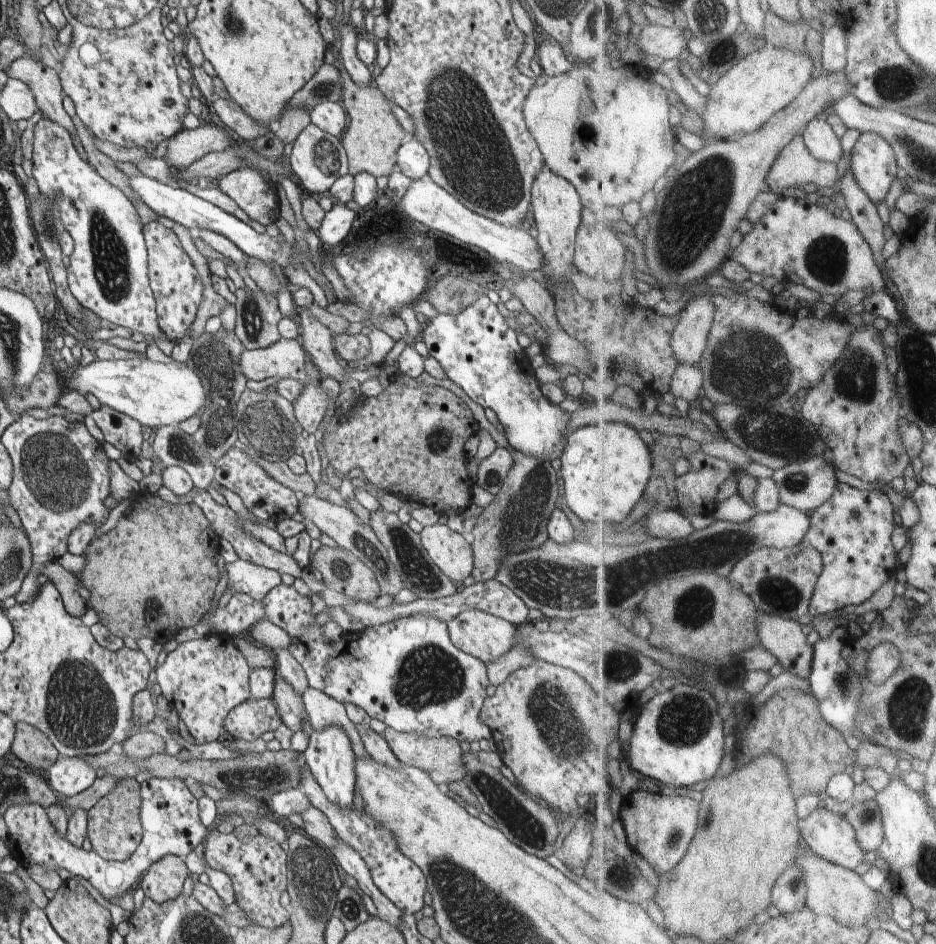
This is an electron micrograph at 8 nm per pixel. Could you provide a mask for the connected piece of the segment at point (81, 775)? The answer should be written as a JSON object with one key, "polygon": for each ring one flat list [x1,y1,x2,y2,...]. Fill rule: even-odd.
{"polygon":[[60,755,48,768,47,782,55,796,76,796,90,788,96,779,96,769,86,762,85,757]]}

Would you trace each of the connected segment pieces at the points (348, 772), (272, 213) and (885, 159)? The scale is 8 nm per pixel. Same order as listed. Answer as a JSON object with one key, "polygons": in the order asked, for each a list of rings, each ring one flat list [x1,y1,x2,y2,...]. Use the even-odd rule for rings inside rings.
{"polygons":[[[326,726,324,730,312,730,309,744,303,752,305,765,326,794,328,800,340,808,346,809,354,800,356,780,356,756,348,734,338,726]],[[254,167,230,171,219,180,219,189,256,222,266,226,279,218,277,184]],[[863,133,852,154,852,170,874,202,884,202,902,173,897,150,885,136]]]}

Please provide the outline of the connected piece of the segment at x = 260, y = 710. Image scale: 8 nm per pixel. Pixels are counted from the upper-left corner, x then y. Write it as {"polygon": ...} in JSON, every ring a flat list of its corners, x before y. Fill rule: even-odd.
{"polygon":[[250,698,228,712,223,730,236,740,252,742,264,732,278,730,278,726,282,726,282,718,273,698]]}

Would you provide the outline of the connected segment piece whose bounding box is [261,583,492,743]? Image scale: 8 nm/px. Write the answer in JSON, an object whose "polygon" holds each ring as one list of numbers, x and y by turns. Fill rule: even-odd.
{"polygon":[[280,584,275,586,266,596,261,600,262,606,264,606,264,614,266,618,273,622,276,626,279,626,288,633,290,636,292,644,290,644,290,654,299,662,302,666,304,672,306,673,309,687,314,688,314,690,320,690,320,692,325,692,330,698,334,698,336,702,340,704,351,703,355,706,360,706,371,718,377,718,381,722,384,722,387,727,391,727,398,732,420,732,420,735,430,736,432,738,440,737,452,737,459,743,472,742,473,740,488,740,492,737,492,732,490,728,480,720,480,712,482,712,482,707,486,697,486,688,490,686,490,681,488,681,488,675,486,674,486,664,482,660,478,660,461,650,458,650,457,646,454,646,452,640,450,640,450,634,448,634,448,624,444,620,438,620,434,617,426,617,422,614,414,614,404,618,396,618,392,622,386,622,386,624,378,624,378,626,370,626,359,633,345,633,342,635,340,640,336,644,330,644,330,640,324,636,324,625,319,625,316,621,318,617,318,607,319,604,315,600,310,600,308,598,308,593,302,595,296,592,293,585]]}

